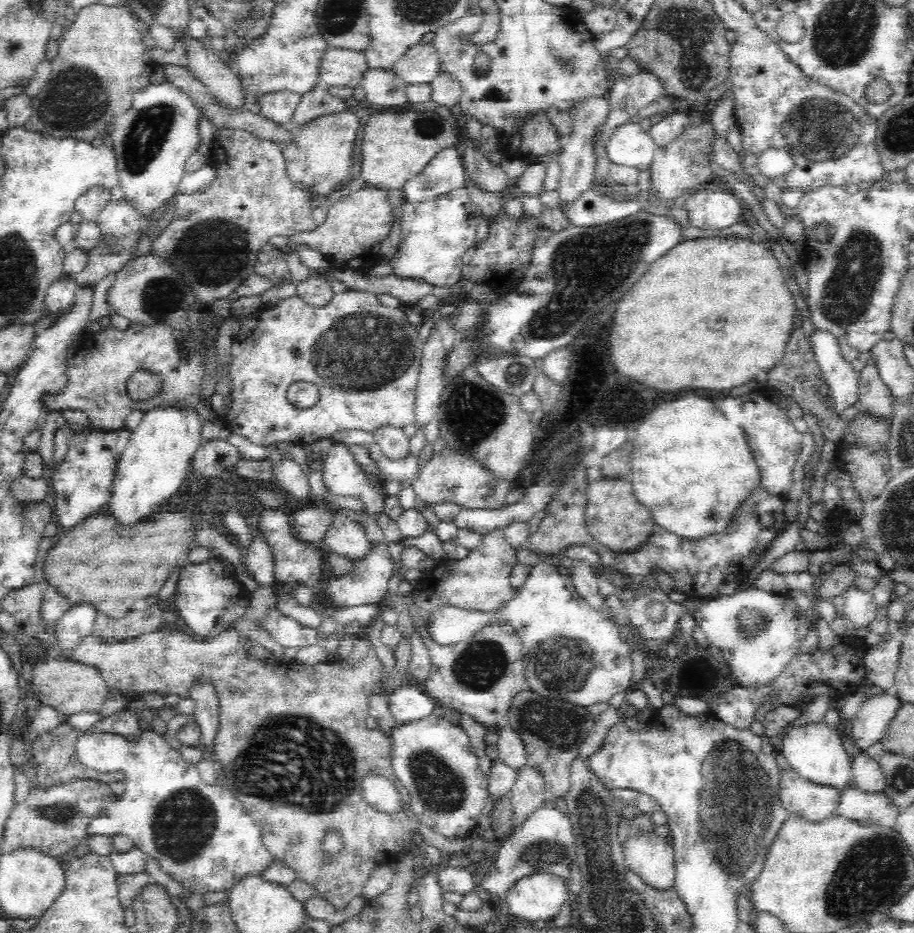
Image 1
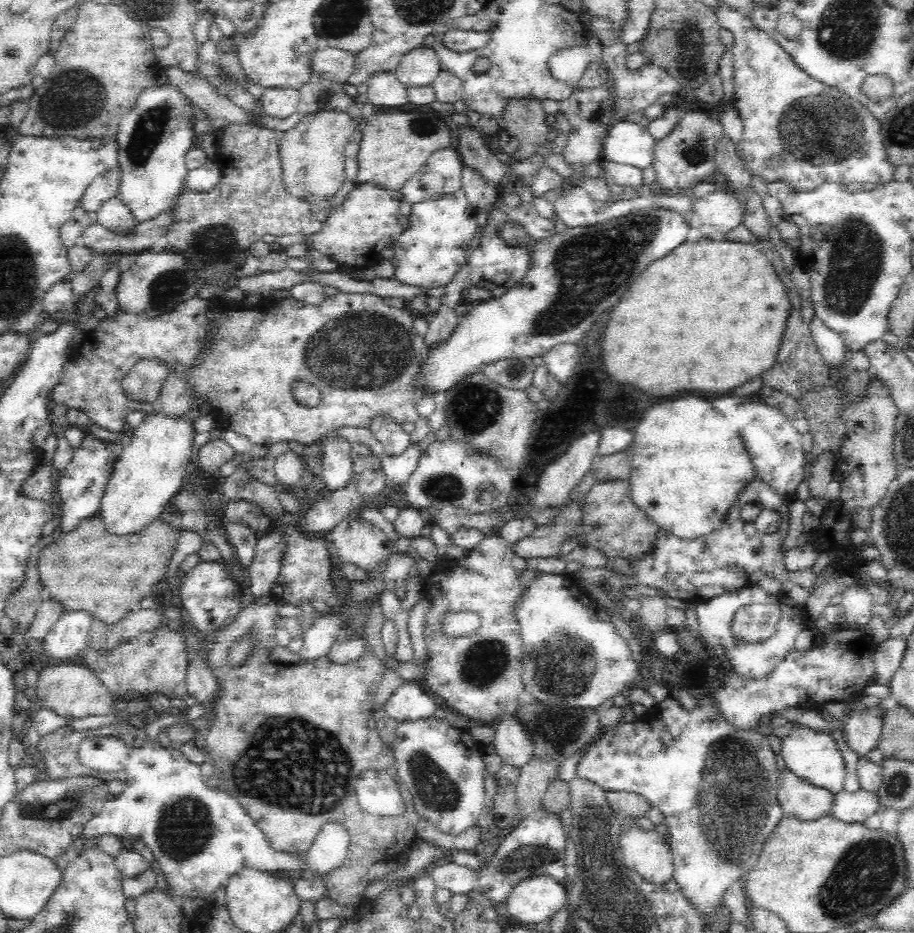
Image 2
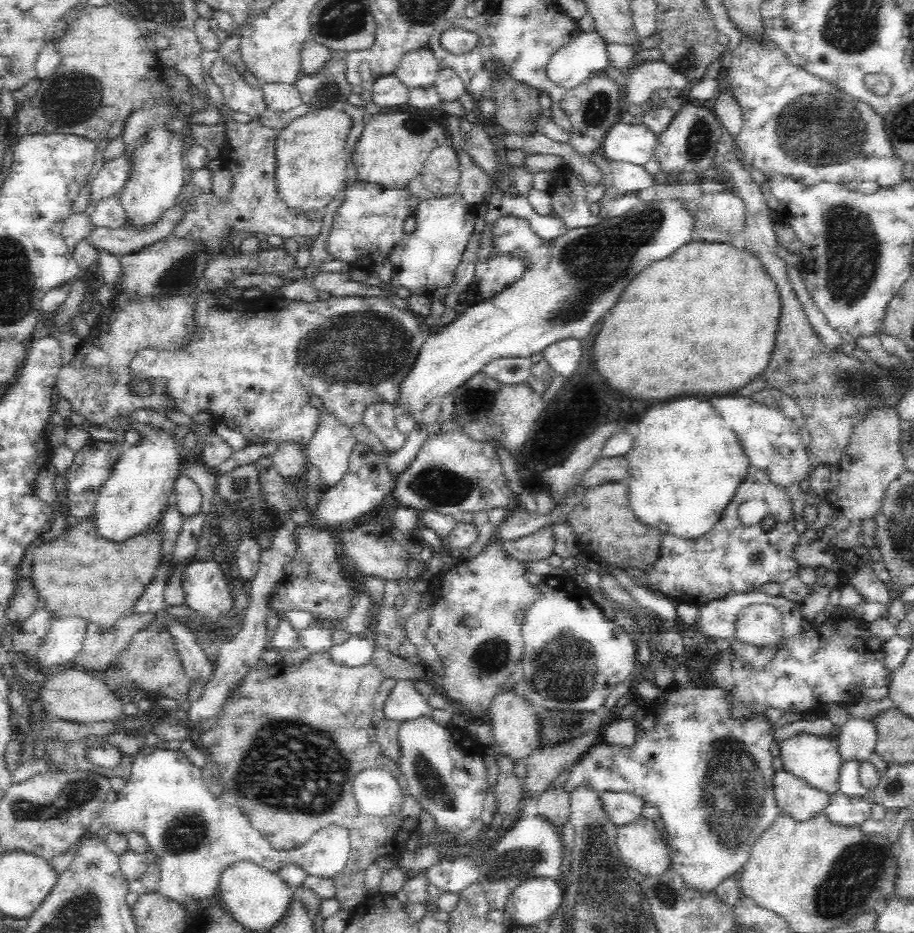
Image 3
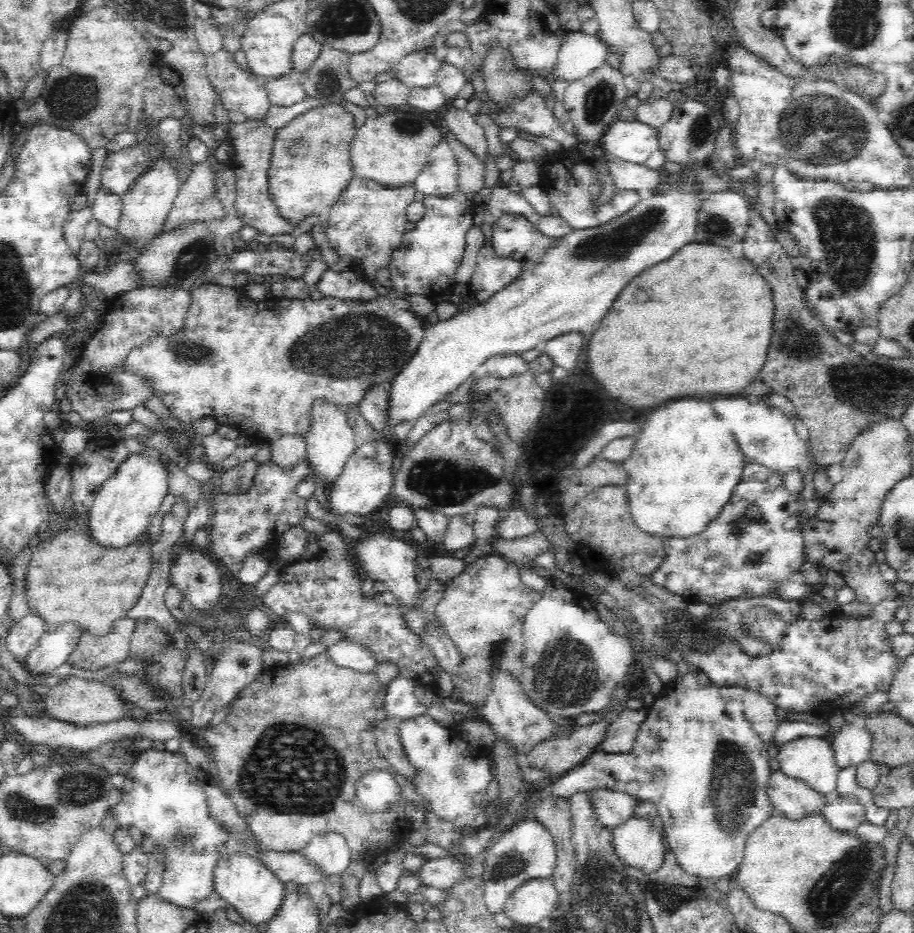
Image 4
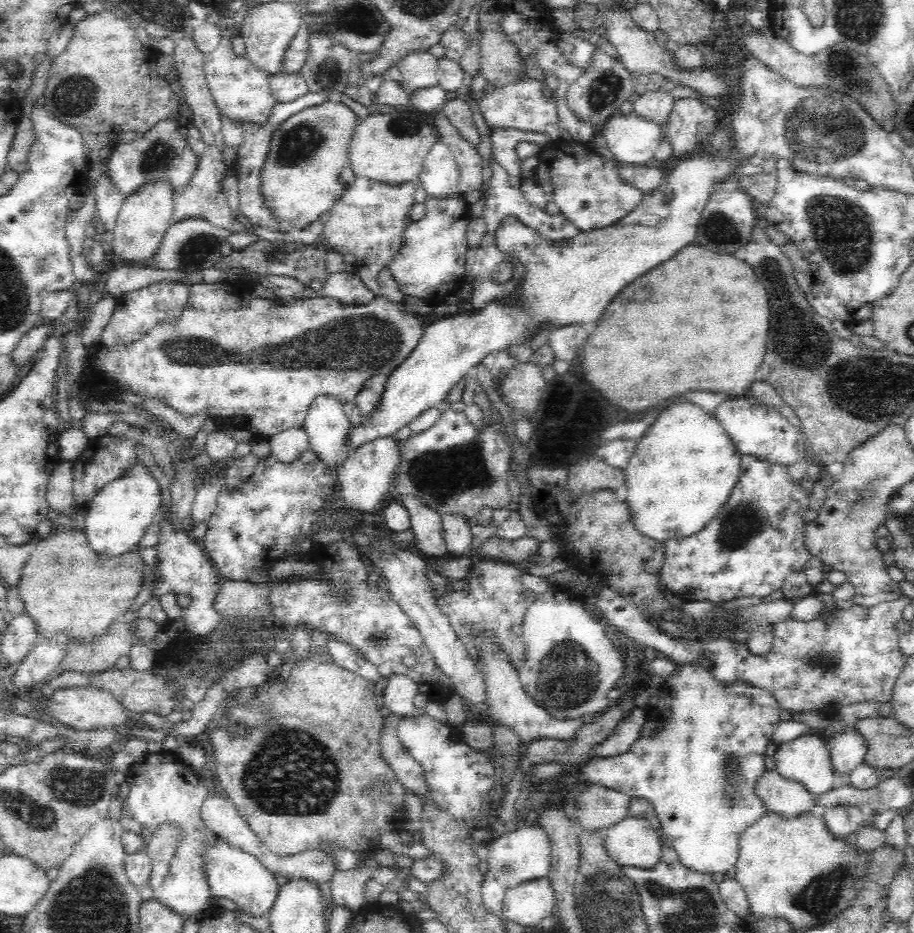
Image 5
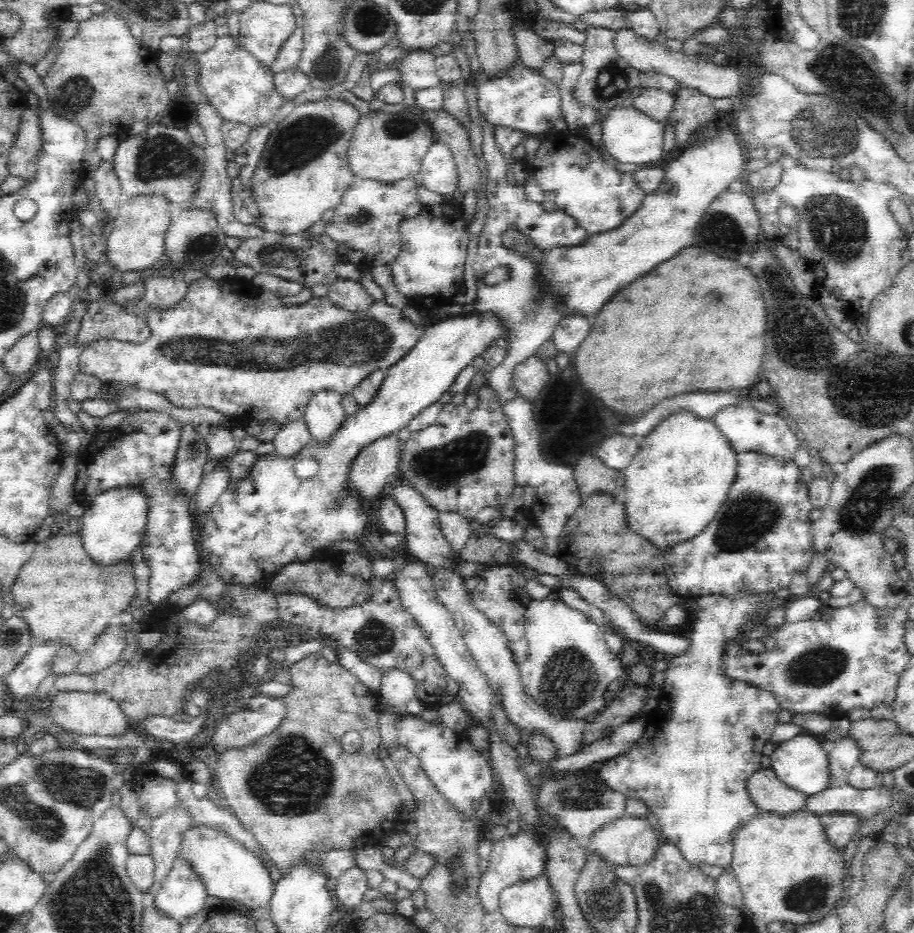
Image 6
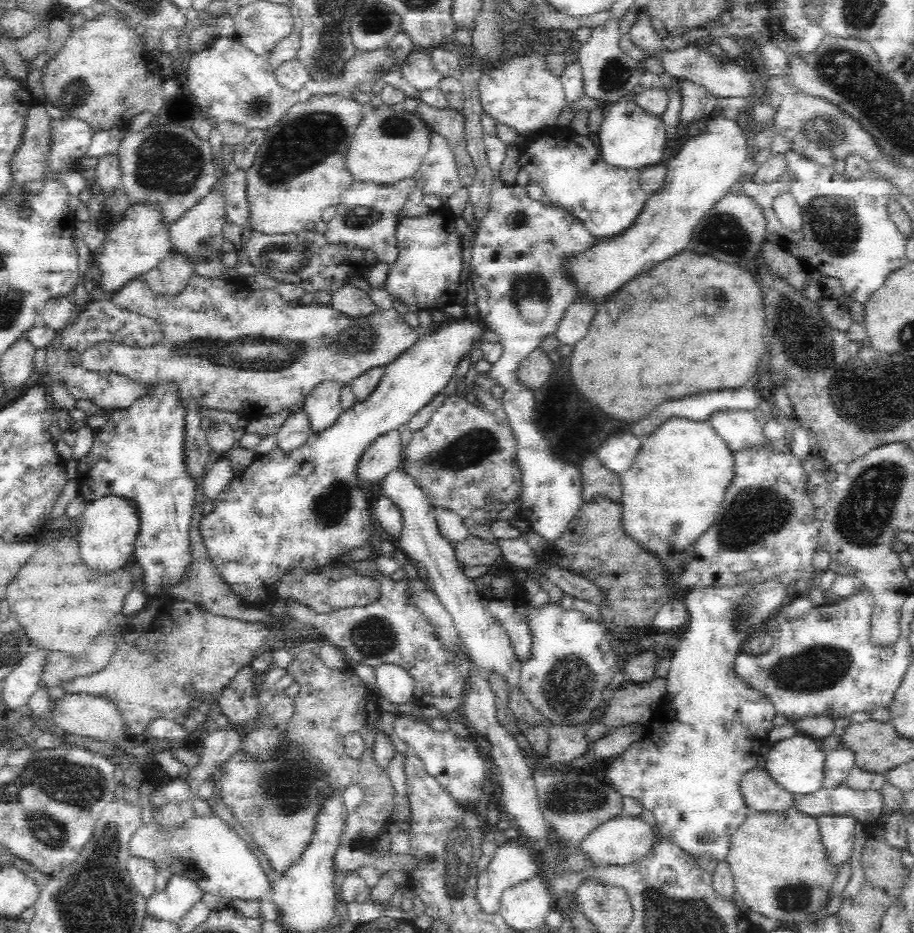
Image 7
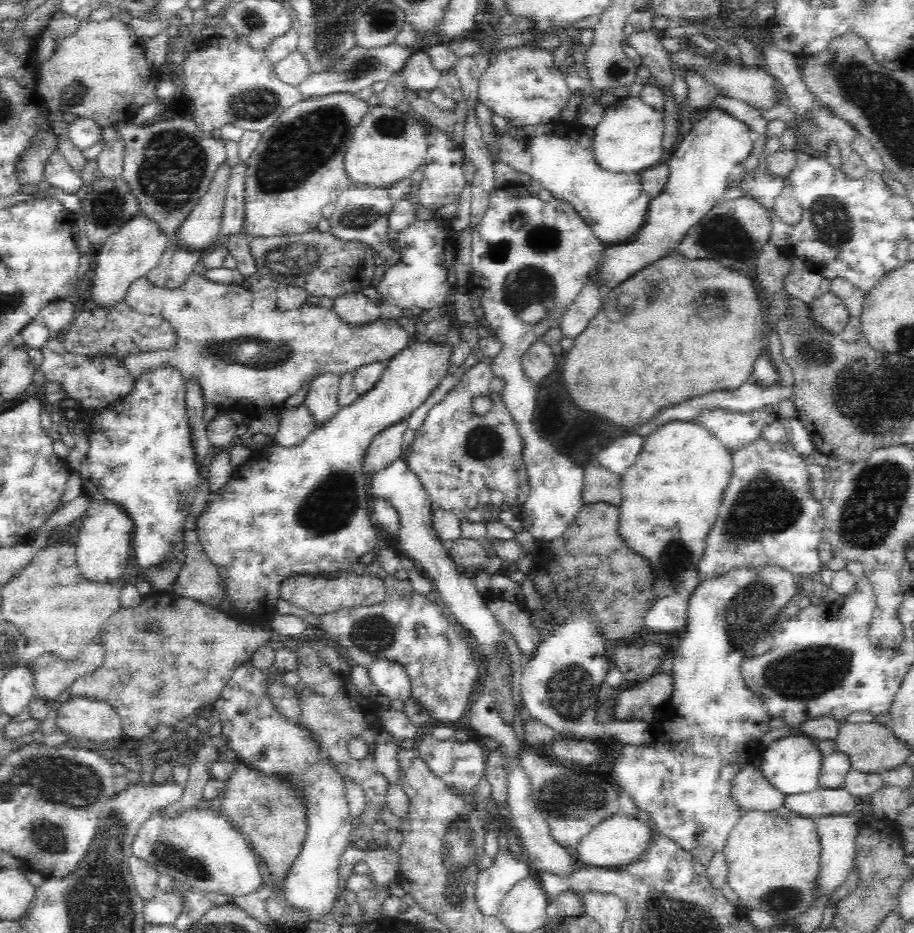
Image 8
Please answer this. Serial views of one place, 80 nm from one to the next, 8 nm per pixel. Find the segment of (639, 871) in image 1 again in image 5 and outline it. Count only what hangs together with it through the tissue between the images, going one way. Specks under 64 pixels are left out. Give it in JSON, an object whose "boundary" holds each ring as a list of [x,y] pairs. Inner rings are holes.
{"boundary":[[[626,817],[604,830],[603,847],[621,867],[649,869],[662,852],[661,834],[651,828],[649,819]]]}

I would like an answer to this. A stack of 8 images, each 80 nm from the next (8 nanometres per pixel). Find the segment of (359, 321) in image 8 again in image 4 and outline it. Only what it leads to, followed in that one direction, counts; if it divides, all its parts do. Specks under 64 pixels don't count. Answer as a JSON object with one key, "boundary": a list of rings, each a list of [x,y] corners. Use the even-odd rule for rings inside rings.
{"boundary":[[[348,269],[345,272],[327,270],[314,287],[324,297],[340,300],[366,301],[378,296],[377,290],[367,283],[359,273]]]}

